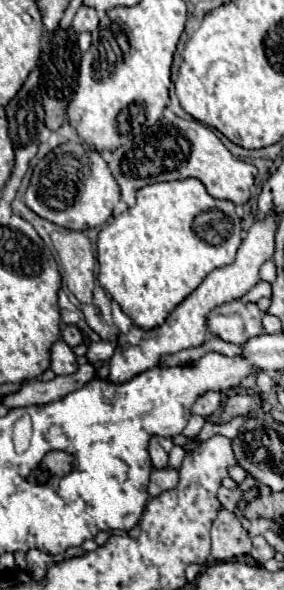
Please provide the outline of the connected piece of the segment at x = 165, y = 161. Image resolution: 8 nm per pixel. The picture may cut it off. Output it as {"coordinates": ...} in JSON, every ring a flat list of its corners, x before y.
{"coordinates":[[166,119,158,121,156,125,148,127,146,133,136,135,132,143,118,147,112,153,108,165,122,189,122,199,128,203,128,207,134,205,134,197,140,187,158,181,176,181,186,177,200,179,214,199,226,199,234,205,244,205,250,201,256,177,256,167,252,163,232,157,232,153,212,133,212,129,194,119,180,119,178,123,168,123]]}

